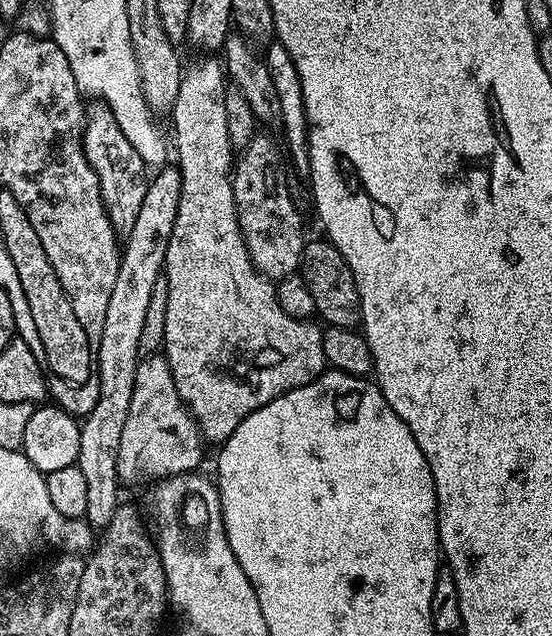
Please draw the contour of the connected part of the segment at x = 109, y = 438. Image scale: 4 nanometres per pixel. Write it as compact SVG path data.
M167 165L158 170L156 175L156 178L149 179L149 188L143 197L143 209L139 209L135 225L131 225L123 239L119 273L115 273L111 301L107 301L103 337L99 337L99 345L95 349L95 409L91 409L91 413L84 416L81 423L79 457L75 465L83 473L87 484L87 513L84 520L94 529L104 529L111 517L115 517L119 506L117 490L123 487L117 477L119 441L123 438L127 409L131 409L137 364L143 355L139 337L143 334L143 321L147 317L147 305L151 305L155 281L163 278L167 245L175 229L175 217L179 213L180 171L176 166Z

